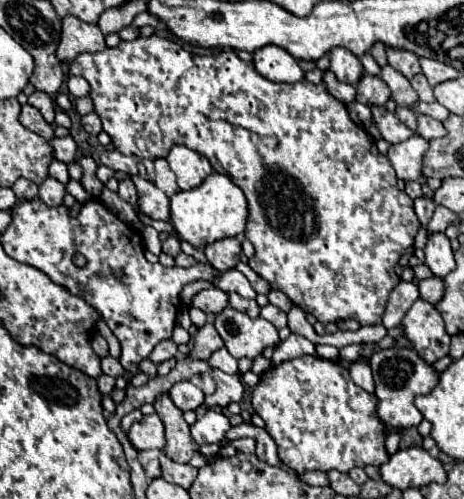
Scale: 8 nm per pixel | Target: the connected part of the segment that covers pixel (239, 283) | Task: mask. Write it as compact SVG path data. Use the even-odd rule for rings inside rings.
M236 268L224 272L224 274L216 274L216 286L225 292L238 292L244 298L256 298L254 288L250 286L250 282L246 280L246 276L242 272L238 272Z

